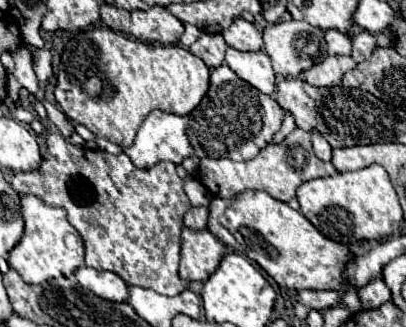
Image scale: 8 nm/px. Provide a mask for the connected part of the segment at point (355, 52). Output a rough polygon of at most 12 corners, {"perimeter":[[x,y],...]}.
{"perimeter":[[360,31],[352,39],[352,57],[366,61],[376,49],[376,37]]}

